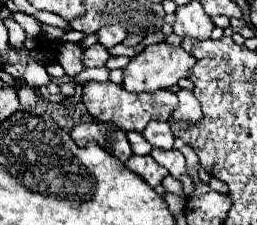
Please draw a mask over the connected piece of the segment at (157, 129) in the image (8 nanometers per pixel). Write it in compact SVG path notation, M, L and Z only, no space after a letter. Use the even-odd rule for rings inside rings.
M148 122L148 126L144 128L142 136L152 144L152 148L162 148L162 150L170 150L174 144L174 136L170 130L168 122Z

